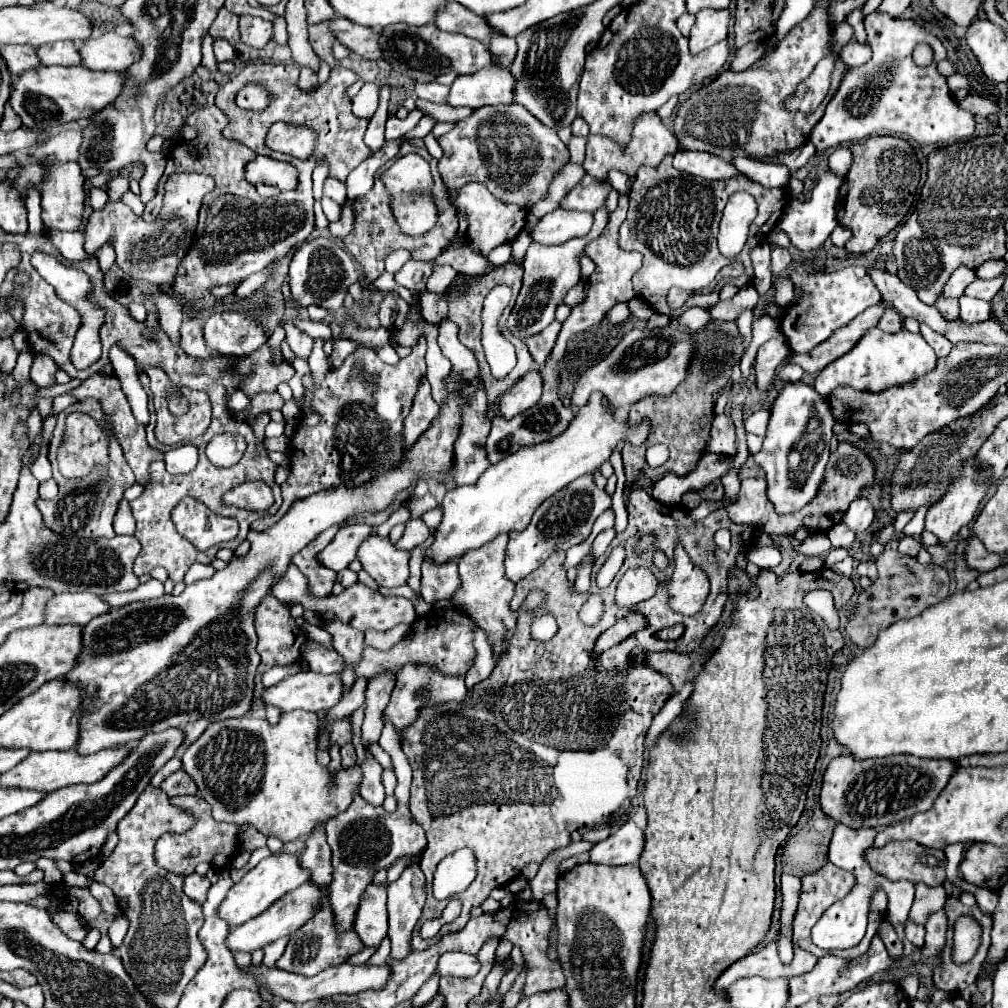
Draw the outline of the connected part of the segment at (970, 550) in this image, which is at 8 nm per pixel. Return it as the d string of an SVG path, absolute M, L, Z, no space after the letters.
M977 537L971 539L971 543L967 545L967 565L977 569L977 571L989 571L995 569L1003 563L1005 555L997 555L997 553L989 553L985 549L985 545L981 541L977 541Z

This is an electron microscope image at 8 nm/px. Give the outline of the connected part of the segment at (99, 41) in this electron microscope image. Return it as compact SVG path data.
M103 33L87 39L81 47L83 65L89 69L103 71L125 71L137 63L143 49L131 37L121 37L117 33Z

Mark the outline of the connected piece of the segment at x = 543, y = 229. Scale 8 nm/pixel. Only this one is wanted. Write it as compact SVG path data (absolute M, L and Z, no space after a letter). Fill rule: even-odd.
M559 207L547 213L533 227L531 237L545 245L561 245L575 237L585 237L593 225L593 213L589 211L569 211Z

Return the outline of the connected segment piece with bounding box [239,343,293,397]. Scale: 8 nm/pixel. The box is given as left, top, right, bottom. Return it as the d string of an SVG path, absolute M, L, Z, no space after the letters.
M266 343L259 347L253 355L239 359L239 369L245 377L239 389L245 391L249 397L261 391L275 391L277 383L289 381L293 377L291 365L273 367L271 361L263 363L263 359L271 359L271 351L270 346Z

